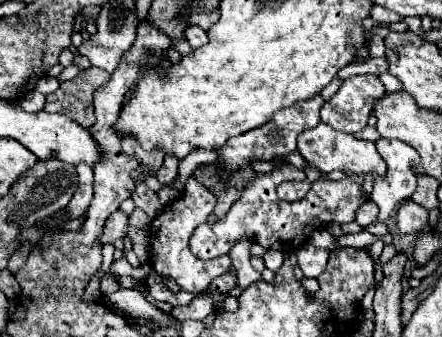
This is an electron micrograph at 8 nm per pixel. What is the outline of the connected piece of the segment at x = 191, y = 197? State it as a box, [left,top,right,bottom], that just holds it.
[150,174,232,296]

